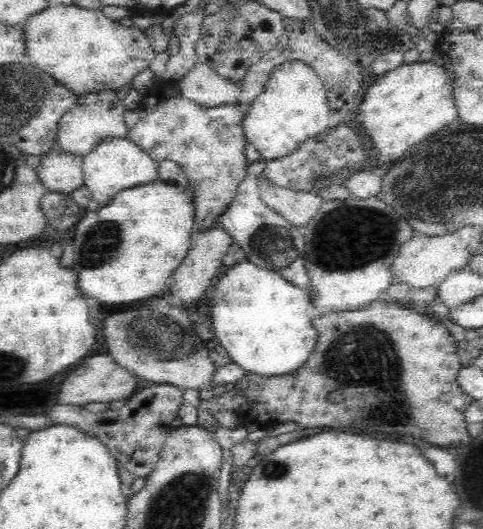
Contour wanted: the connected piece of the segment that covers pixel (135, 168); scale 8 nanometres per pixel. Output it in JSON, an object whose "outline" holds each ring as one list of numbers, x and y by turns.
{"outline":[[116,139,100,143,90,154,84,156,83,179,101,207,107,205,119,192,134,187,147,187,159,180,159,165,143,148,130,139]]}

